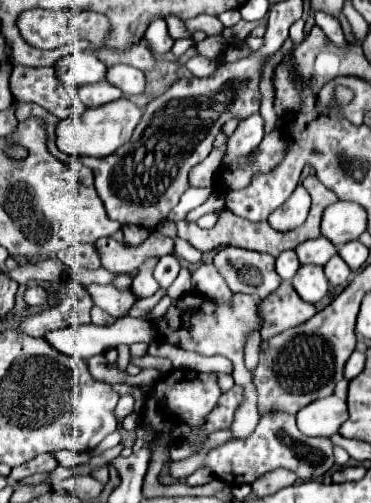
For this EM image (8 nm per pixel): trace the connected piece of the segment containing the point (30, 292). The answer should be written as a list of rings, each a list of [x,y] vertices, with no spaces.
[[[33,286],[25,290],[25,302],[31,306],[45,306],[47,304],[47,290],[41,286]]]

